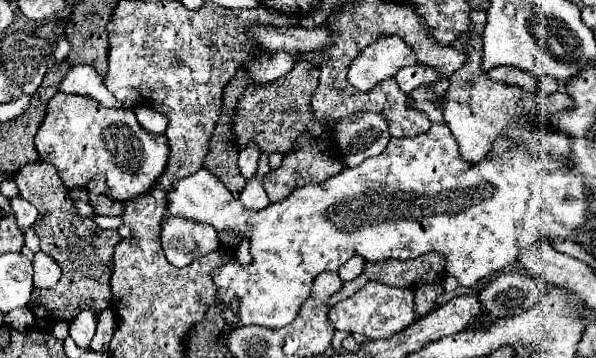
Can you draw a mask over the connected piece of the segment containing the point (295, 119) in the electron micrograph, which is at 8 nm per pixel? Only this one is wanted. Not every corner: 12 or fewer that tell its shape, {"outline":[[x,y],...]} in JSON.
{"outline":[[299,59],[279,81],[249,87],[233,119],[239,149],[289,153],[319,133],[319,67]]}

